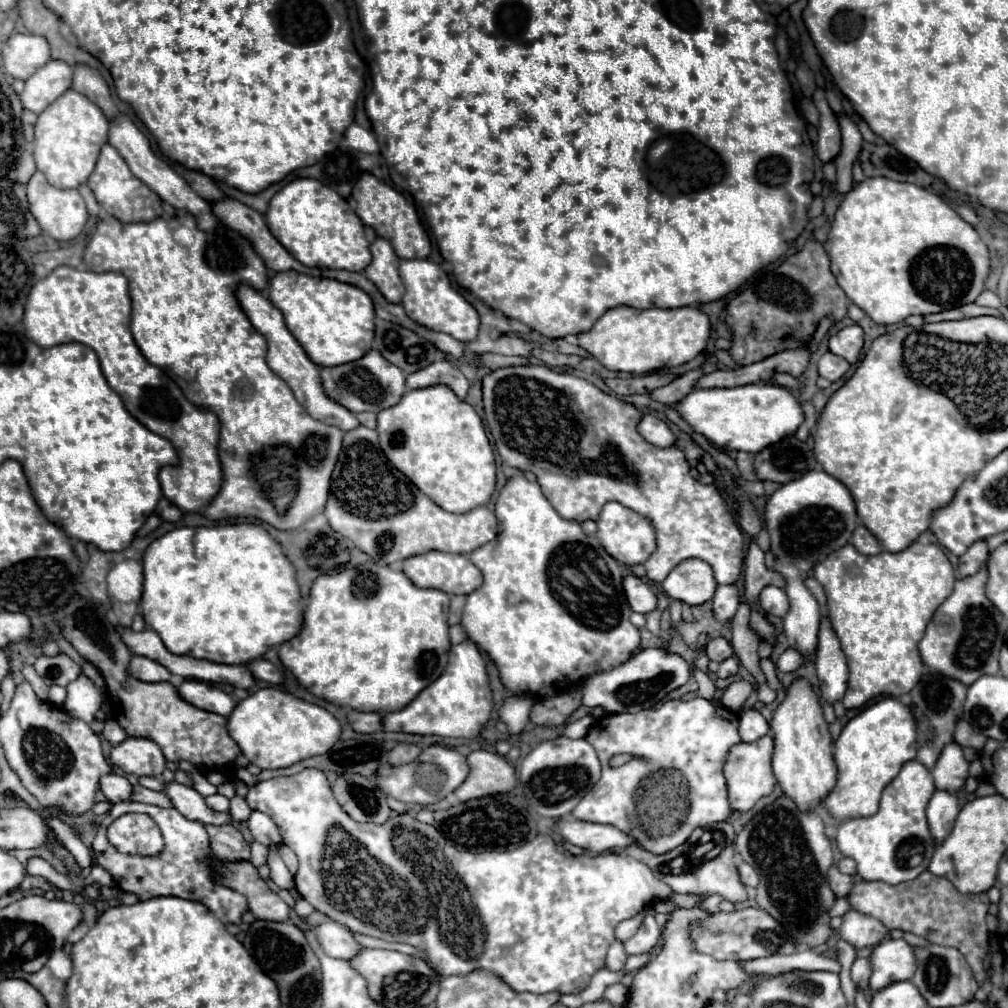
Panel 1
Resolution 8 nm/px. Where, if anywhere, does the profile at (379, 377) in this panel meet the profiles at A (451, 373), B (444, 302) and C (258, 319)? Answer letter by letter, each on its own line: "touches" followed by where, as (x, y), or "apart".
A: touches (405, 383)
B: apart
C: touches (331, 397)

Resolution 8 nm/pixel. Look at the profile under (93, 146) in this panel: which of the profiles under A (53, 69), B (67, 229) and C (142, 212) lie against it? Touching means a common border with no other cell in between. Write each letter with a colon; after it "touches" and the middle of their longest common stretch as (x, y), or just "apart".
A: touches (53, 100)
B: touches (53, 185)
C: touches (95, 162)

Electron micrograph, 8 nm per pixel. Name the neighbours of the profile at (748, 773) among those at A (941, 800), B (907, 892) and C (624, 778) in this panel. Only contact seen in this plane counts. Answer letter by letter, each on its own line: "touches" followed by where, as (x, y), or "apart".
A: apart
B: apart
C: touches (725, 778)

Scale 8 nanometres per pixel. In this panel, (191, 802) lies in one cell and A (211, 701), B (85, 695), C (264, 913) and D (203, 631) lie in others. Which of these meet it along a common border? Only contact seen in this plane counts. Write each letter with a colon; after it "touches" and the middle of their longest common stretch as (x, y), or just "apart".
A: apart
B: apart
C: apart
D: apart

